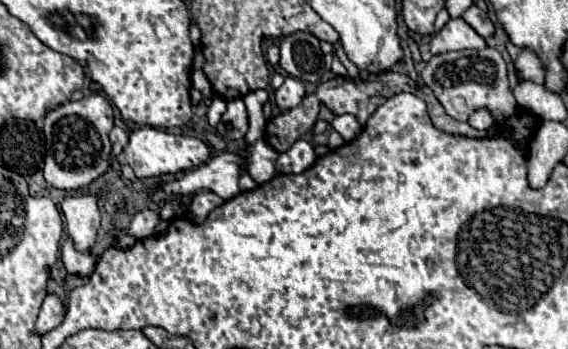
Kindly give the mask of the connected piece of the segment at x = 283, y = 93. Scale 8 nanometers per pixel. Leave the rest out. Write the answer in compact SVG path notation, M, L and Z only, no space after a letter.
M285 76L283 86L275 90L275 102L281 110L291 110L299 106L303 98L305 98L305 86L299 78L293 76Z

